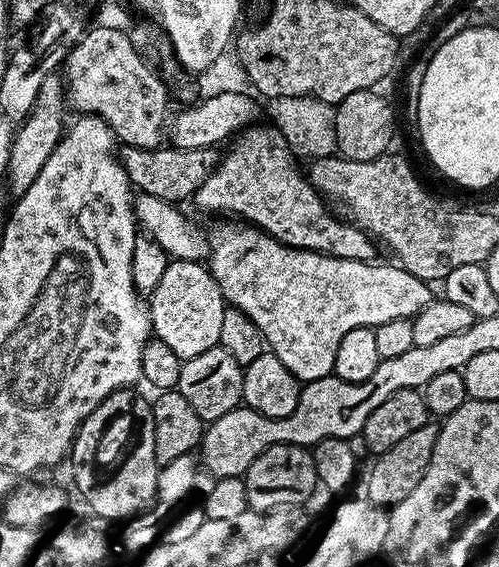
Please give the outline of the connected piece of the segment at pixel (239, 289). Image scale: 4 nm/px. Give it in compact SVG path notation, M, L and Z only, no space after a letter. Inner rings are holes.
M219 221L207 235L209 270L219 282L224 300L241 309L261 329L264 344L300 381L323 379L332 374L337 361L337 345L349 329L375 328L385 321L414 319L433 298L428 284L413 277L404 267L391 263L367 263L363 257L324 255L322 251L306 251L304 247L290 247L277 241L266 231L252 227L246 221Z

